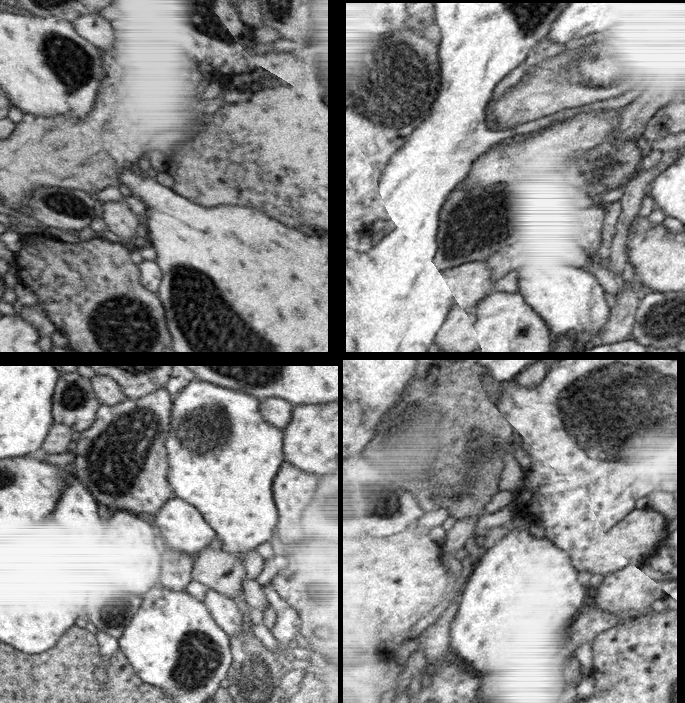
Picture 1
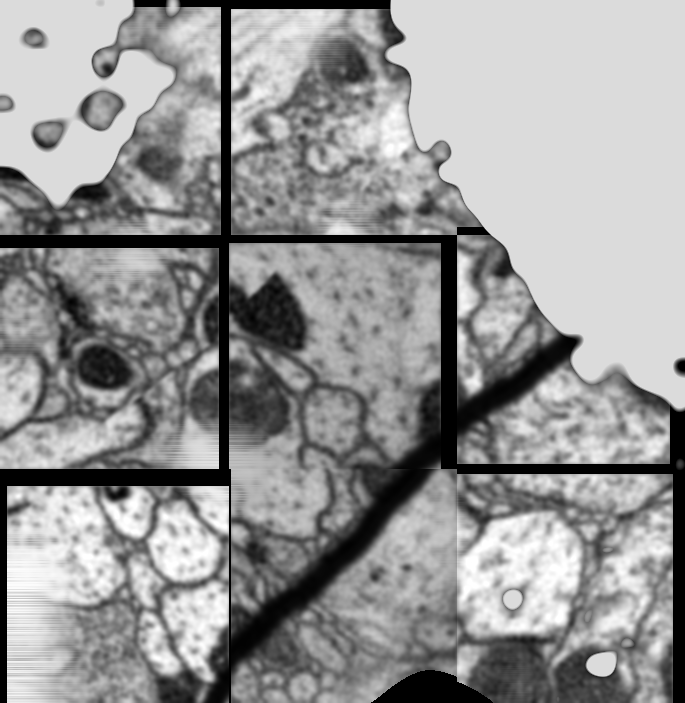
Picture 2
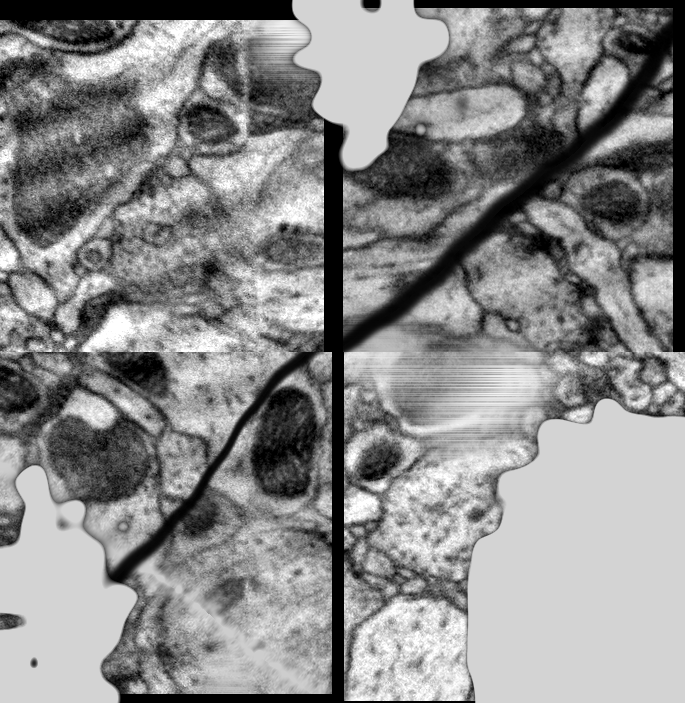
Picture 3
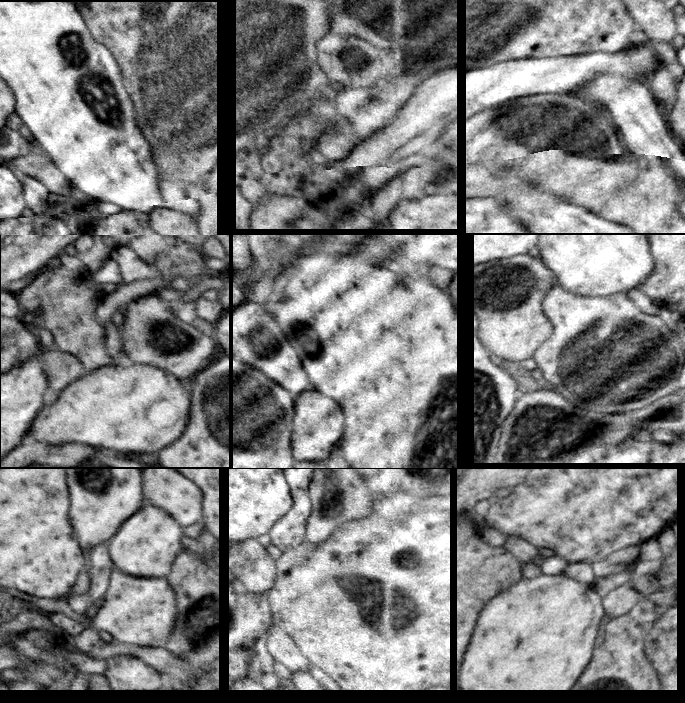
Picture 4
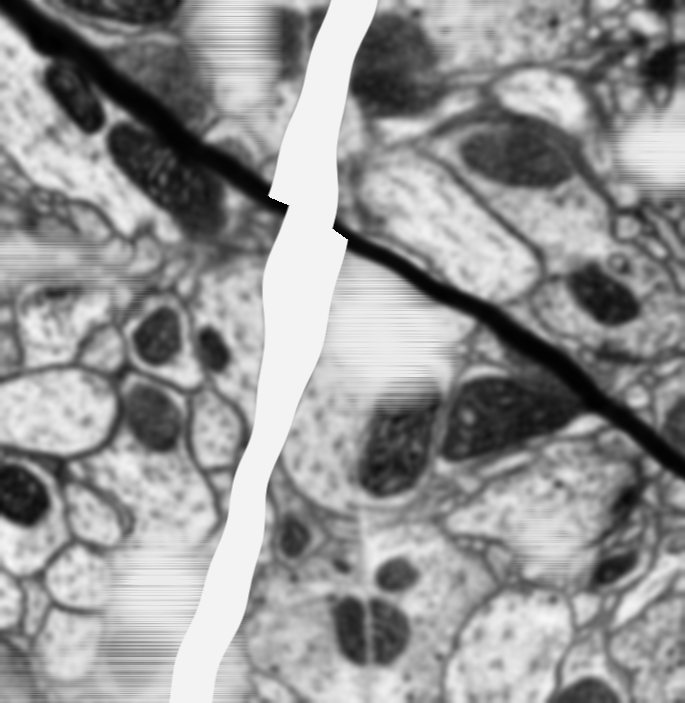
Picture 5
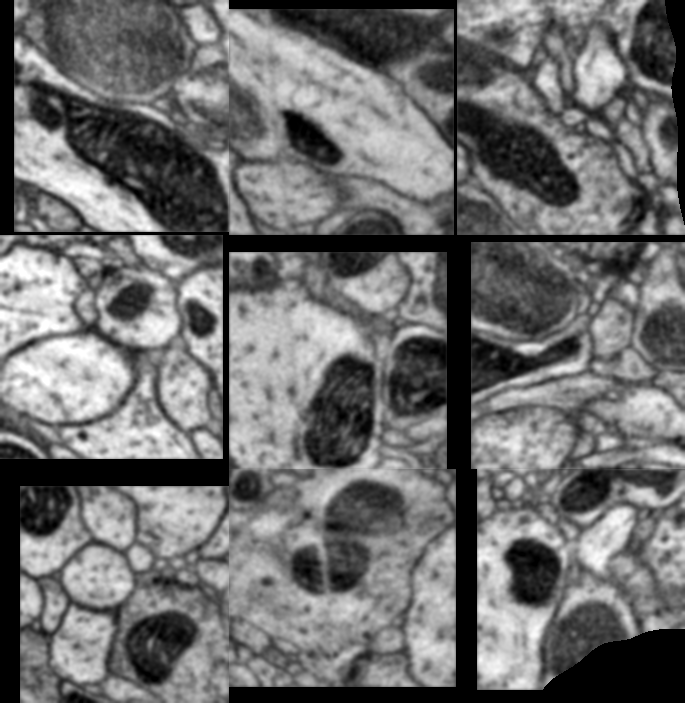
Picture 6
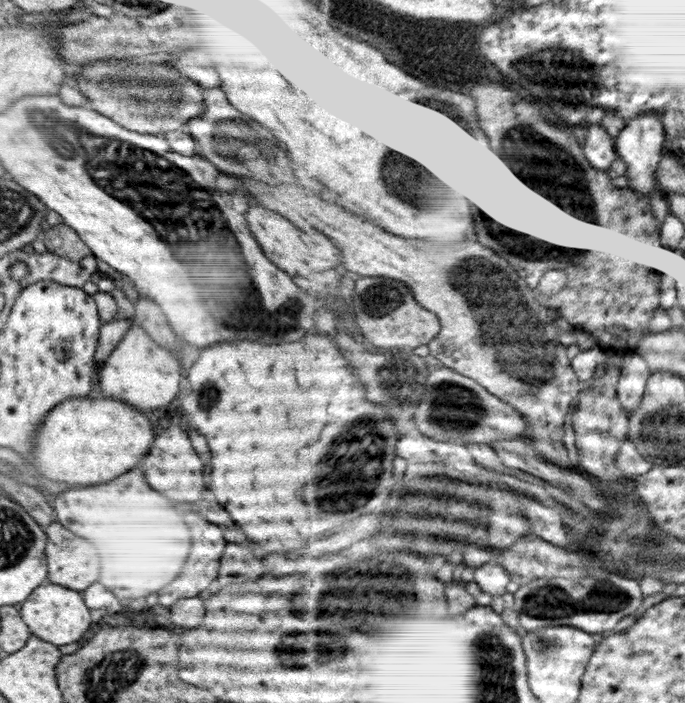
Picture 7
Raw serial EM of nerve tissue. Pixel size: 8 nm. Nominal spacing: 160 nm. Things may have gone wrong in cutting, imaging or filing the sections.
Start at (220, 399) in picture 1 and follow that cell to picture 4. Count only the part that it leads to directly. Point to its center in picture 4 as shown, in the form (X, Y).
(237, 450)

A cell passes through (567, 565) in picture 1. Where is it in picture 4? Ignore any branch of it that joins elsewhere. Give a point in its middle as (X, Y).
(531, 648)

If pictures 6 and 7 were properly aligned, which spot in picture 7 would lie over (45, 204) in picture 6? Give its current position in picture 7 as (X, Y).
(57, 228)

